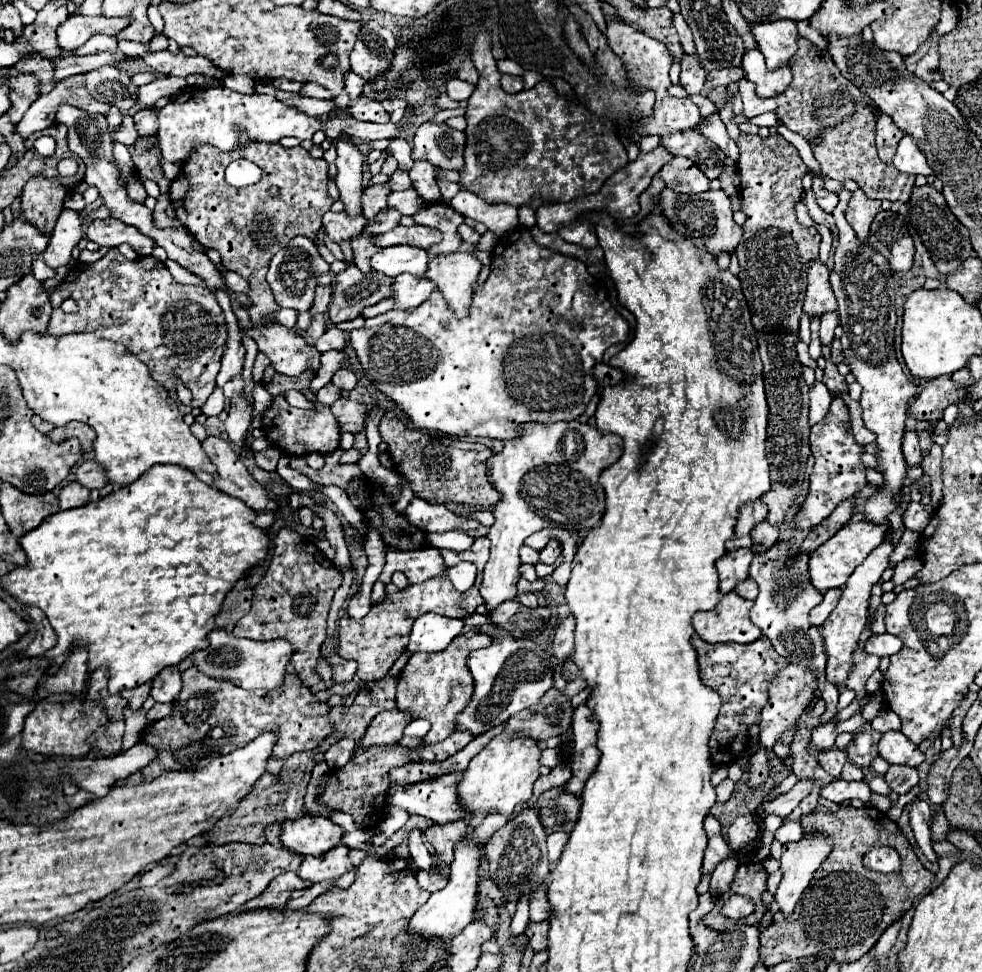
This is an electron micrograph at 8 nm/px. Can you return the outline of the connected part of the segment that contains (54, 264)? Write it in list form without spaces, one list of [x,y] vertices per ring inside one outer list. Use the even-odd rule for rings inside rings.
[[[63,210],[63,214],[59,216],[53,234],[51,234],[51,242],[47,246],[45,254],[45,262],[51,268],[59,268],[59,266],[69,266],[69,258],[71,258],[71,250],[79,244],[79,240],[83,238],[83,228],[81,228],[81,220],[77,216],[77,212],[73,210]]]

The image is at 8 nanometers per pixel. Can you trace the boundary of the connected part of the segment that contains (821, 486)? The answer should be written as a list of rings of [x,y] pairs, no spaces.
[[[833,398],[829,412],[821,422],[817,422],[811,428],[811,452],[815,458],[813,472],[809,476],[809,492],[801,504],[801,508],[795,514],[795,530],[807,530],[817,524],[821,524],[841,500],[857,494],[865,484],[865,464],[861,460],[863,446],[855,442],[849,420],[849,408],[841,398]]]

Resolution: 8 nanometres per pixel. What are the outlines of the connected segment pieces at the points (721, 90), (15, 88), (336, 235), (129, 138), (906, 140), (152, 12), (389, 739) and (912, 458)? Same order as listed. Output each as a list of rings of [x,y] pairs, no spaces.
[[[717,86],[715,90],[711,90],[707,94],[707,98],[717,106],[717,110],[721,110],[725,106],[725,102],[729,100],[729,90],[727,90],[727,86]]]
[[[9,70],[11,74],[11,110],[7,112],[13,120],[21,120],[29,106],[37,100],[39,96],[39,84],[33,74],[29,72],[19,72],[19,70]]]
[[[327,212],[323,216],[323,226],[325,226],[327,236],[341,246],[341,250],[343,250],[343,254],[345,254],[347,260],[353,258],[351,238],[357,236],[357,234],[361,234],[361,230],[365,228],[365,222],[367,220],[365,220],[365,216],[361,212],[355,214],[355,216],[347,214],[347,212],[339,212],[339,214]]]
[[[123,116],[123,124],[121,124],[121,130],[117,132],[111,132],[111,138],[129,146],[129,144],[135,144],[135,140],[139,138],[137,130],[135,130],[135,124],[133,124],[133,118],[131,116]]]
[[[905,134],[903,140],[899,142],[897,154],[893,158],[893,166],[907,174],[923,174],[923,176],[931,174],[931,168],[925,160],[923,152],[917,148],[913,136],[909,136],[909,134]]]
[[[150,5],[147,11],[148,18],[154,28],[155,34],[162,33],[164,28],[164,21],[159,13],[157,6]]]
[[[399,708],[393,710],[385,710],[381,714],[377,714],[367,730],[367,734],[359,740],[357,748],[365,748],[365,746],[381,746],[381,744],[393,744],[399,742],[403,738],[403,730],[405,726],[411,722],[411,714],[403,712]]]
[[[905,432],[903,438],[903,454],[905,454],[905,462],[909,468],[919,466],[921,464],[921,448],[919,448],[919,440],[915,432]]]

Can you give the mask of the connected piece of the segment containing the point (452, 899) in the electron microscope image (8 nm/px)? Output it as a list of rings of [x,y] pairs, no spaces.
[[[489,814],[485,820],[473,828],[471,836],[461,838],[461,842],[455,846],[455,860],[451,862],[451,878],[449,884],[433,892],[429,902],[417,910],[417,914],[411,918],[409,930],[425,936],[425,938],[437,938],[449,942],[453,936],[457,936],[469,922],[475,920],[477,910],[477,894],[479,894],[479,866],[483,858],[483,848],[489,842],[489,838],[507,824],[507,818],[501,814]]]

